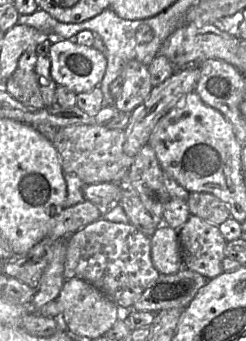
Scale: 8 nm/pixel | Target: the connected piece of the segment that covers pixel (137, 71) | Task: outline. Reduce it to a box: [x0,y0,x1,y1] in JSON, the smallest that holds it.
[113,60,153,113]

